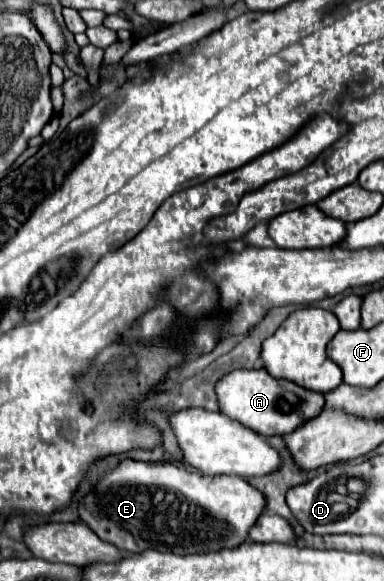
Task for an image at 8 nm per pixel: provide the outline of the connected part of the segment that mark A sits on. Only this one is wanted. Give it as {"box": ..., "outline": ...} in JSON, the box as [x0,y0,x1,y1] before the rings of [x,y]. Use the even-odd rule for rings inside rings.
{"box":[216,368,324,436],"outline":[[[238,368],[228,372],[218,380],[216,396],[222,414],[244,426],[250,426],[256,434],[262,436],[276,436],[276,434],[282,436],[286,432],[292,432],[304,420],[318,416],[324,406],[324,394],[308,392],[296,384],[290,384],[288,380],[274,380],[272,376],[268,376],[264,368],[262,370]],[[306,404],[308,404],[308,412],[306,412]]]}

